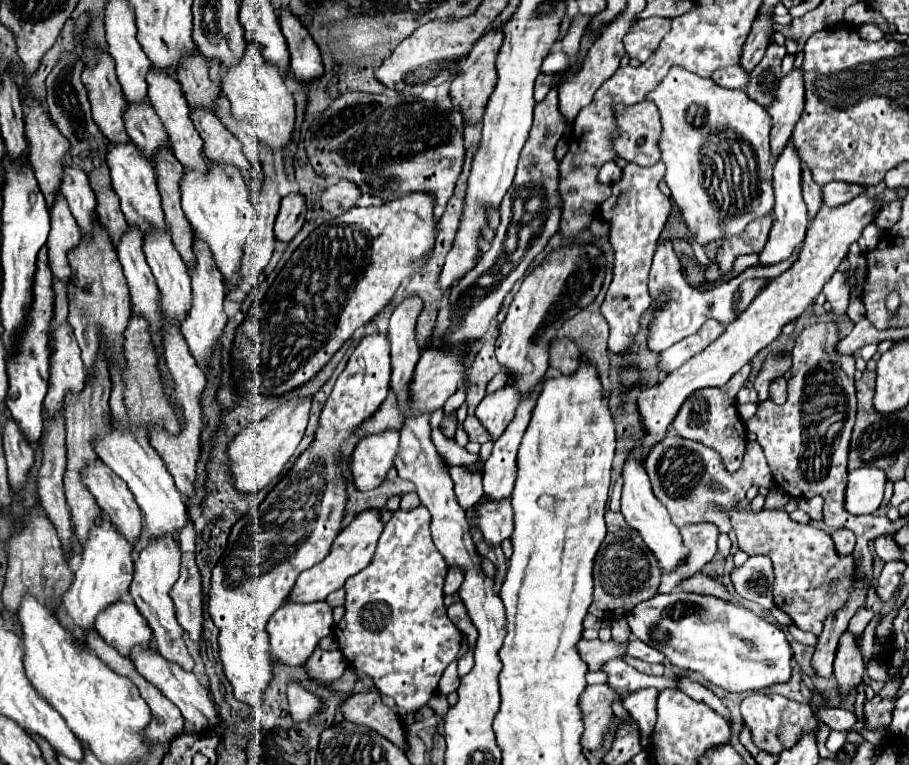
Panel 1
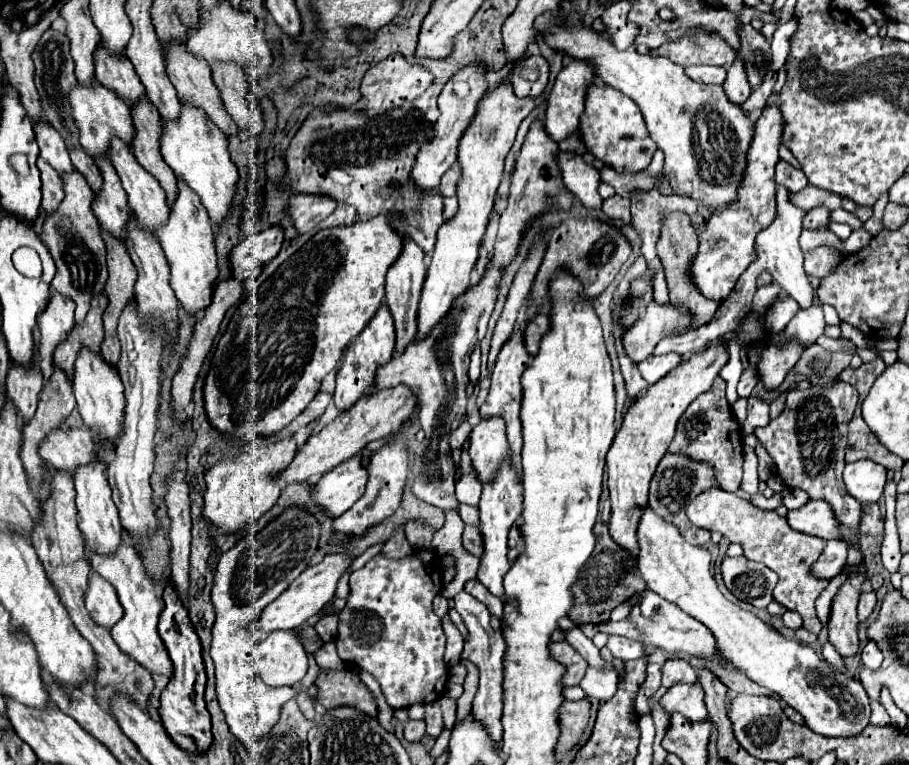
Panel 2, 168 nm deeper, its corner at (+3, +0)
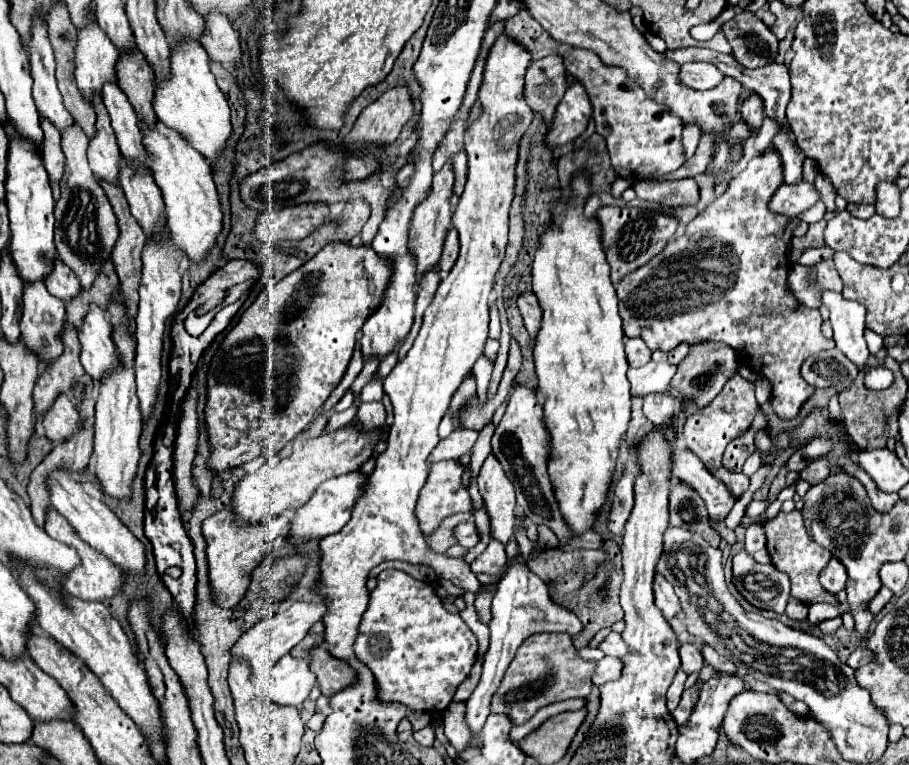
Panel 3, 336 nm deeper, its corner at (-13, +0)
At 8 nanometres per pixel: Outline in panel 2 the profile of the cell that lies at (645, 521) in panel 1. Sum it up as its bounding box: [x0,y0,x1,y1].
[638,505,870,737]

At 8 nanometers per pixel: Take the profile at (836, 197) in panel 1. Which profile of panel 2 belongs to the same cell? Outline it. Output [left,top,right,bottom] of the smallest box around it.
[792,185,832,211]

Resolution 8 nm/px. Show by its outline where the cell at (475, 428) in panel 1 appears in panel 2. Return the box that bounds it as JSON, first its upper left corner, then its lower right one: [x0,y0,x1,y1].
[450,421,472,449]

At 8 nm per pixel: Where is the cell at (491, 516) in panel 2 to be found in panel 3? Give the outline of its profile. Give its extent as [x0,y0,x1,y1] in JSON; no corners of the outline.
[466,557,582,735]

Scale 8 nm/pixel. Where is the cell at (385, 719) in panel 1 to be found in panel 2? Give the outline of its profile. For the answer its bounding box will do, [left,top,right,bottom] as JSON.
[316,669,378,719]

